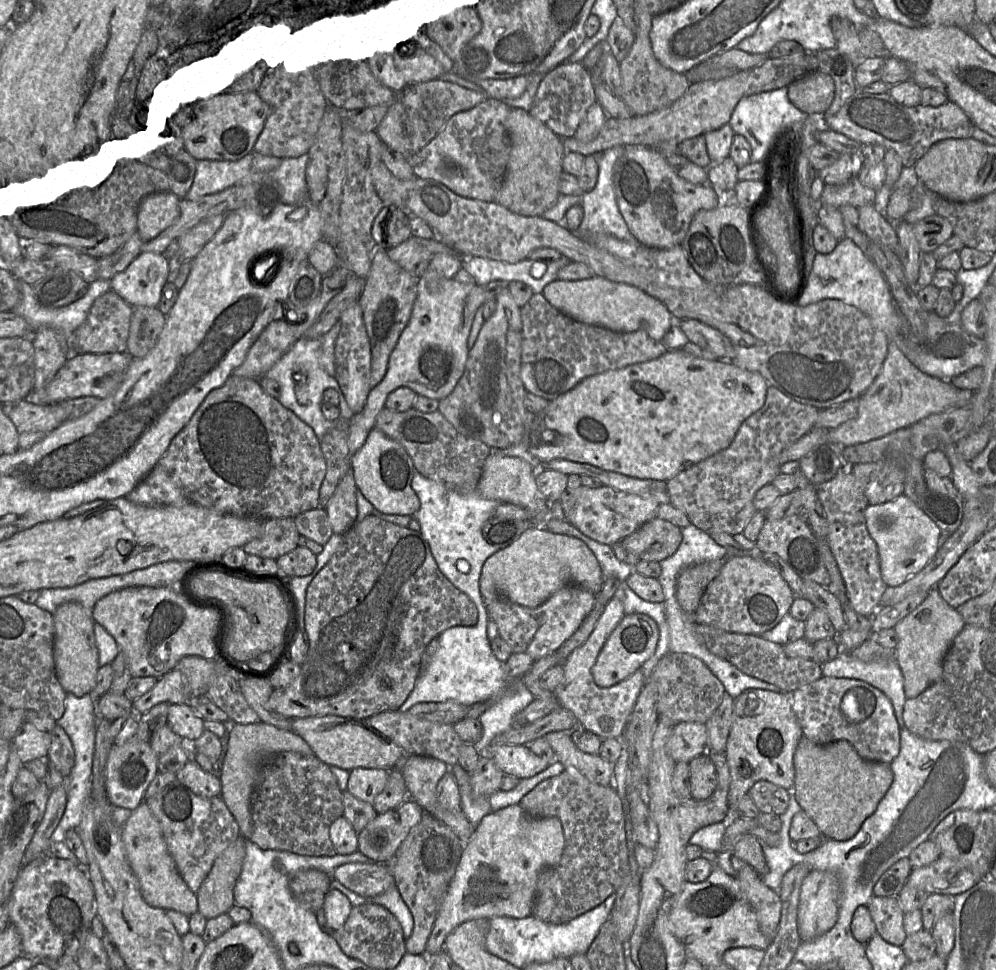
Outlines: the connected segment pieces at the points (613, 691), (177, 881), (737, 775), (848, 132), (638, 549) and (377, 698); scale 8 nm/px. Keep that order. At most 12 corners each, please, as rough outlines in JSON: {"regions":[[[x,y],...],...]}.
{"regions":[[[614,595],[553,692],[580,727],[618,739],[647,679],[609,688],[591,670],[625,616]],[[145,802],[122,827],[130,866],[148,904],[198,912]],[[791,695],[733,700],[729,817],[758,781],[791,791],[803,737]],[[857,91],[822,126],[894,150],[904,167],[974,125],[948,100]],[[655,517],[620,542],[640,561],[672,556],[681,528]],[[366,516],[306,590],[290,719],[399,710],[475,604]]]}

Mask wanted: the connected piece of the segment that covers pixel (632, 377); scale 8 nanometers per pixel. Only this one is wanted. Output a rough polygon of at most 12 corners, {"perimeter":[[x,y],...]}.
{"perimeter":[[682,349],[588,376],[530,452],[667,481],[764,405],[760,373]]}

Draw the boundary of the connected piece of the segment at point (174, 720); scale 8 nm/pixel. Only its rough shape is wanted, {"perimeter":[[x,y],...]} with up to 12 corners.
{"perimeter":[[190,703],[170,704],[167,725],[186,743],[204,720]]}

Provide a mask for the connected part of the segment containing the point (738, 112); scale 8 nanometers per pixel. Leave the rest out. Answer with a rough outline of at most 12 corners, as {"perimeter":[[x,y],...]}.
{"perimeter":[[787,87],[742,98],[729,125],[779,164],[810,117]]}

